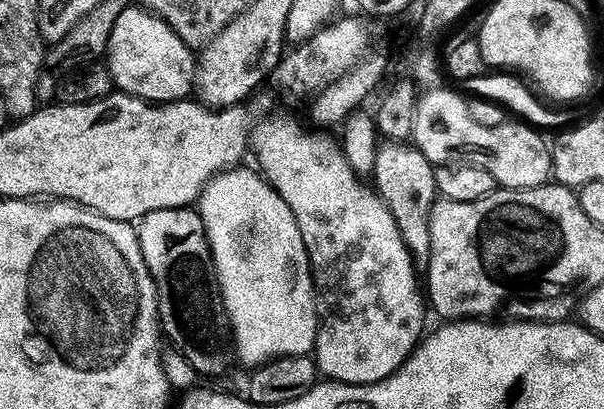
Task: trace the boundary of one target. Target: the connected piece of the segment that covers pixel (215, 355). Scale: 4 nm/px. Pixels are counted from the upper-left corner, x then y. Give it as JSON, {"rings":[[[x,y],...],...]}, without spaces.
{"rings":[[[191,206],[174,209],[154,209],[139,220],[138,234],[144,264],[156,286],[156,314],[163,334],[179,355],[196,370],[197,376],[220,375],[230,359],[229,328],[226,326],[224,304],[214,278],[212,260],[208,254],[208,238],[200,220],[199,210]]]}

